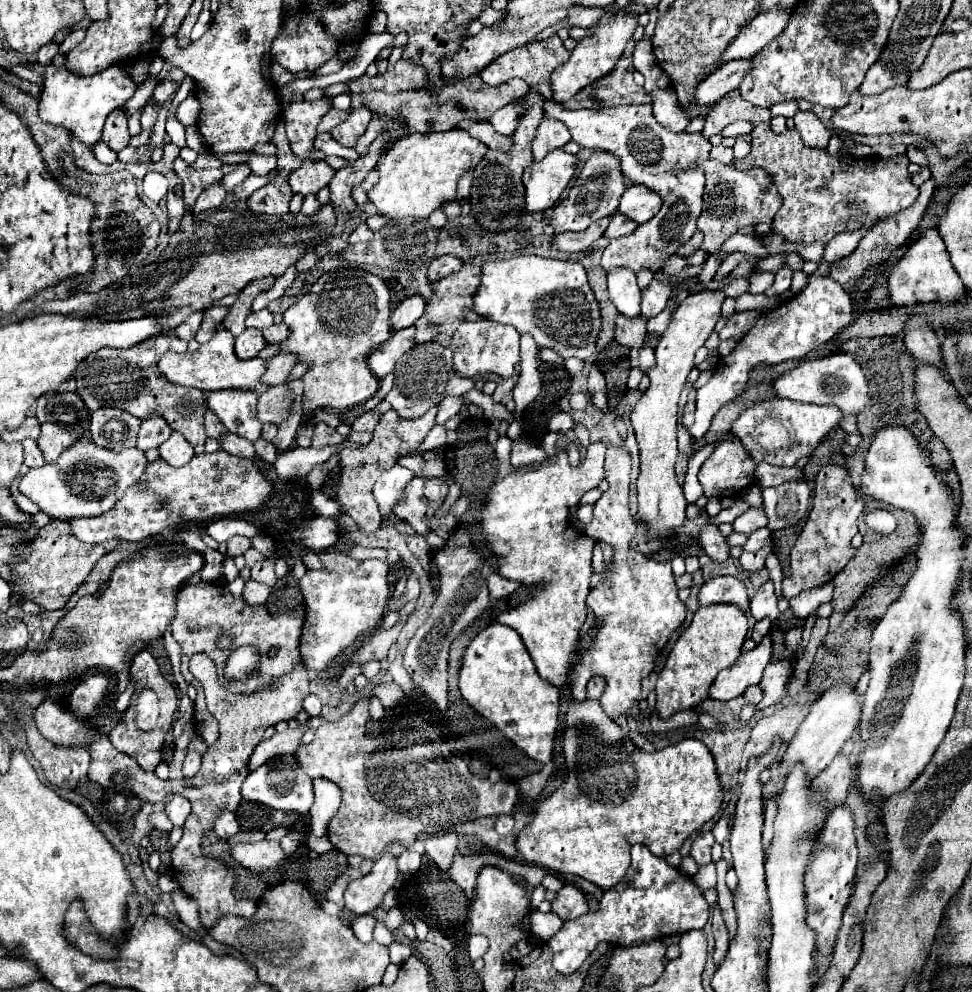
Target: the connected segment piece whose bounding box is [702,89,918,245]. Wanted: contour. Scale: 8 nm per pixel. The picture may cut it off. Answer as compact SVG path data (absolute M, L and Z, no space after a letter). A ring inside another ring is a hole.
M730 91L730 97L726 97L724 101L716 103L710 111L710 115L706 117L706 125L704 125L704 135L710 139L712 135L720 133L726 125L744 119L744 121L752 121L754 129L752 129L752 153L738 161L740 169L751 169L754 167L762 168L772 177L772 181L776 181L776 189L780 191L784 203L780 207L780 211L776 213L774 219L774 231L780 233L782 237L786 237L790 243L804 243L810 245L814 241L820 241L822 245L828 245L828 241L838 235L838 233L846 233L846 231L858 231L862 227L868 225L876 225L878 219L886 219L888 215L894 215L902 209L908 209L916 199L918 199L918 187L912 185L910 181L910 173L908 173L908 157L906 155L898 155L894 159L854 159L850 155L846 157L832 157L826 151L820 149L810 149L802 143L800 135L796 133L796 129L786 129L784 133L774 133L770 129L770 111L768 109L758 109L752 103L744 101L736 91Z

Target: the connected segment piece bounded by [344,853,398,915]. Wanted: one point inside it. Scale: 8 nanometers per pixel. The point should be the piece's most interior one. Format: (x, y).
(362, 896)

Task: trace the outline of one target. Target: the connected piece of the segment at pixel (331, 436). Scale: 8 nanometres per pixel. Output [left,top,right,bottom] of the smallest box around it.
[312,423,346,449]

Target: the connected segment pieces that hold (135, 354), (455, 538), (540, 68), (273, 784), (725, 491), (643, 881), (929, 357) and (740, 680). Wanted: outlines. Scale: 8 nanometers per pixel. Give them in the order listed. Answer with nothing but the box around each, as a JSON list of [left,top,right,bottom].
[[74,335,206,455],[404,529,496,711],[480,35,568,85],[242,757,314,815],[698,439,756,497],[544,845,710,971],[904,317,944,369],[710,637,772,701]]

